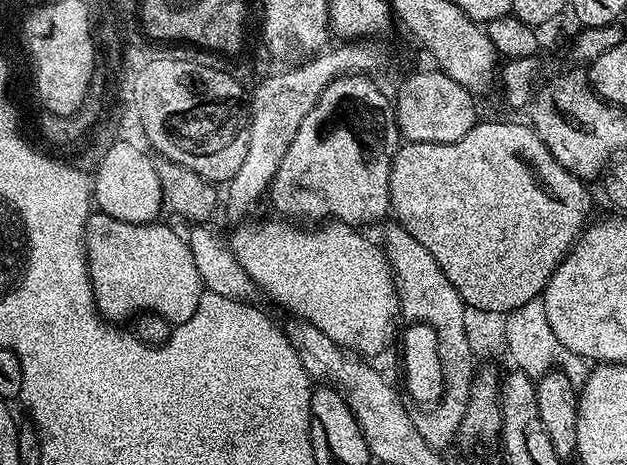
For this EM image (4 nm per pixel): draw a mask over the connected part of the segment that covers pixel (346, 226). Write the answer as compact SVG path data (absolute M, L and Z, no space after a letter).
M274 217L275 219L267 219L264 223L251 223L239 225L234 228L235 236L230 236L229 246L232 253L237 257L237 261L241 265L241 269L245 269L245 273L249 273L252 284L256 288L259 287L272 299L275 303L280 303L285 310L291 311L292 316L298 317L312 323L317 329L321 329L321 333L325 333L325 337L329 337L337 345L346 347L352 353L358 353L363 357L372 357L371 355L379 355L387 347L387 338L391 335L391 326L394 325L395 319L400 314L398 295L395 292L394 277L391 275L391 267L387 263L387 257L384 255L384 250L378 242L370 243L356 228L349 223L336 223L334 221L324 222L316 231L302 231L302 226L296 225L291 221L284 221L282 218Z

